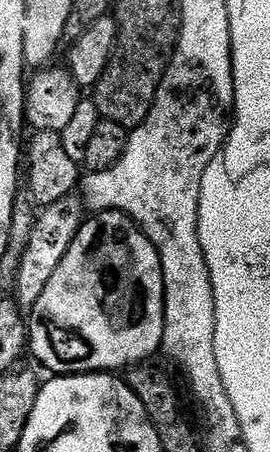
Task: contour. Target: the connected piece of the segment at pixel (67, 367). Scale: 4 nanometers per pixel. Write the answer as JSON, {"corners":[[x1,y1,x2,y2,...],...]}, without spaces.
{"corners":[[97,212,88,215,79,233,73,238,69,250,65,250,65,258,61,258,61,266,53,270,53,278,49,278,45,290,41,290,41,298,29,309,29,352,36,356,45,367,48,373,61,376,82,374,84,372,110,372,114,373,115,368,126,370,134,365,147,362,152,359,151,355,157,353,163,346,163,335,165,334,165,282,163,281,163,267,159,252,153,246,153,242,143,233,143,229,136,224,132,216,123,212]]}

